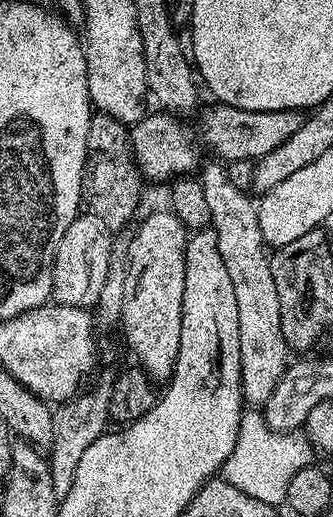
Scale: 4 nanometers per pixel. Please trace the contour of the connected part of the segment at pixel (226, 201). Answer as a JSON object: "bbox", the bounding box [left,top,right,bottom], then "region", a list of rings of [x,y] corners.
{"bbox":[198,163,290,406],"region":[[[205,163],[199,169],[198,179],[212,211],[210,226],[218,238],[218,254],[222,254],[226,270],[230,270],[230,283],[234,285],[234,299],[238,302],[240,391],[243,399],[252,403],[249,405],[260,406],[274,394],[274,386],[284,377],[284,369],[290,363],[290,349],[282,338],[278,290],[274,290],[270,252],[258,226],[257,201],[251,200],[245,189],[230,182],[223,163],[212,163],[216,164]]]}

